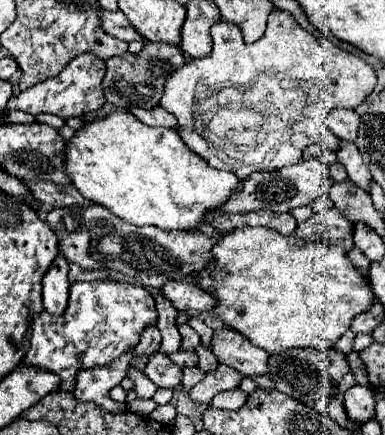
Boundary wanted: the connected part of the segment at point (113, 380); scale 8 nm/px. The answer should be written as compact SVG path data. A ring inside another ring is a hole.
M132 351L120 355L108 367L94 367L92 371L80 371L80 375L76 375L76 387L72 389L72 395L80 401L96 401L100 407L104 407L104 411L110 413L122 411L124 405L112 401L108 397L108 391L120 385L130 365L130 359L132 359Z

